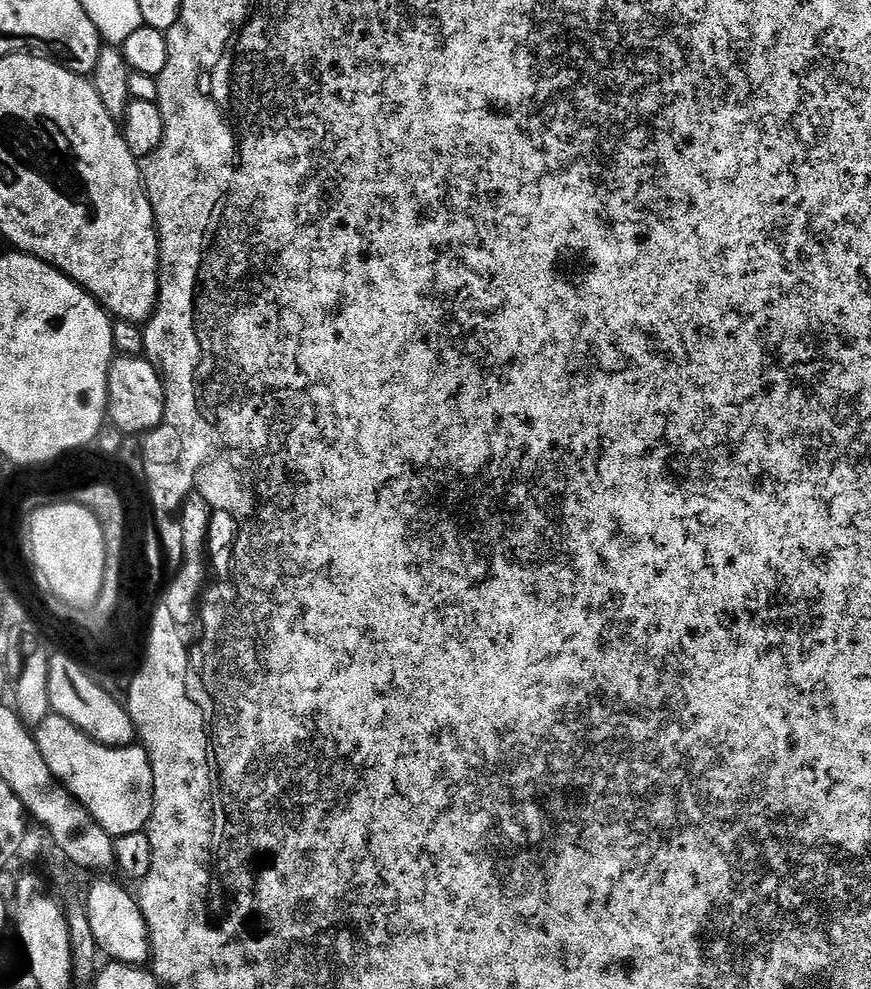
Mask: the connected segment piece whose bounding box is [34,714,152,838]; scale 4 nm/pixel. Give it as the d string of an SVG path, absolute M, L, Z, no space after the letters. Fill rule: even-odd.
M55 714L45 717L43 722L34 728L34 735L38 750L42 750L42 758L46 758L46 766L50 766L50 770L64 785L65 790L75 800L82 802L84 809L96 819L102 830L106 830L115 838L147 829L152 813L152 767L144 747L99 744L80 728L75 728L66 718Z

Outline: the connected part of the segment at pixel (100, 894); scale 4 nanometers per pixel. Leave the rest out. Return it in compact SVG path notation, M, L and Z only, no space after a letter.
M96 880L86 888L86 903L90 927L99 951L109 961L117 964L143 965L149 959L148 927L140 912L137 897L123 888L123 883L115 884L112 880Z

